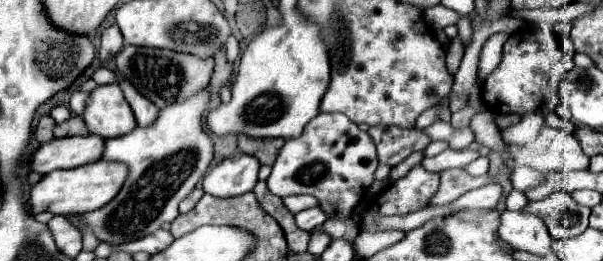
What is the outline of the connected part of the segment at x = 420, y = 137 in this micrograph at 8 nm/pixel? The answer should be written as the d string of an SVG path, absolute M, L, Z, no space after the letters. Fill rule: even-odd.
M370 127L368 135L372 137L378 153L378 161L386 165L400 163L414 151L428 147L430 139L418 129L402 127Z

